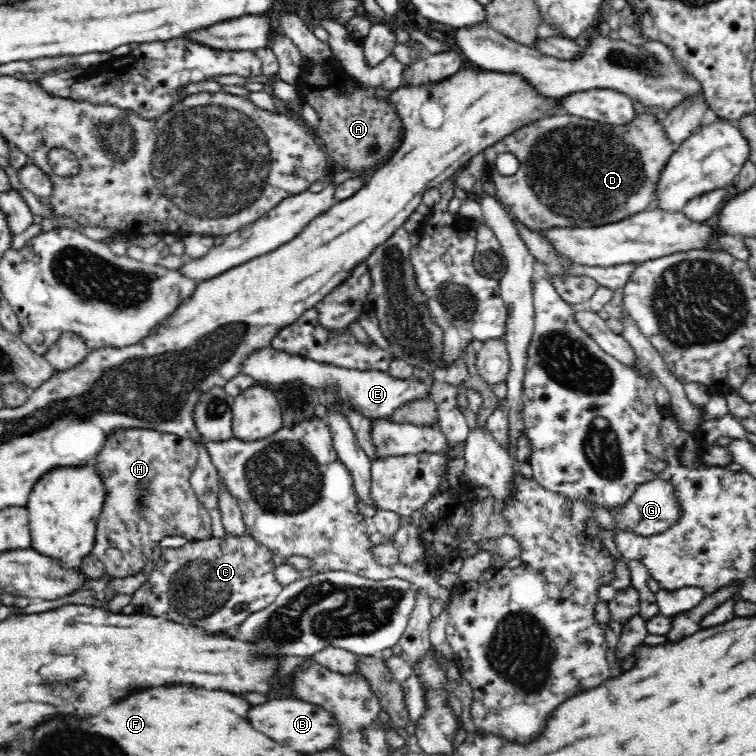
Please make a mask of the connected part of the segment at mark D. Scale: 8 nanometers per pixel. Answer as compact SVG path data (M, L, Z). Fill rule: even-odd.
M566 113L558 115L544 116L538 119L536 122L532 122L526 126L520 128L516 132L505 136L500 141L496 142L492 146L485 148L484 158L487 172L490 173L496 194L499 196L499 201L504 205L504 208L508 211L508 214L515 222L523 224L526 228L532 230L541 231L550 227L591 227L602 226L608 223L618 222L623 218L628 218L633 214L646 211L650 208L655 208L655 188L659 181L660 173L663 172L664 165L667 164L671 154L678 150L679 145L674 144L665 134L663 126L660 123L661 115L658 113L640 113L636 115L636 118L632 122L628 122L622 126L612 126L611 124L604 124L603 122L591 121L578 116L570 116ZM504 152L510 152L514 154L519 160L519 169L515 174L511 176L505 176L496 170L495 162L498 154L504 154Z

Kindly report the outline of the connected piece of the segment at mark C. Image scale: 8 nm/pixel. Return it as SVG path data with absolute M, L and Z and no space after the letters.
M231 535L225 537L188 541L178 548L164 547L161 555L155 562L148 580L133 594L131 604L135 612L156 616L172 616L172 619L180 618L182 624L204 628L208 632L220 632L220 630L232 630L244 622L250 614L264 610L275 601L284 585L280 585L275 578L275 565L272 563L274 556L270 549L260 545L252 535Z

